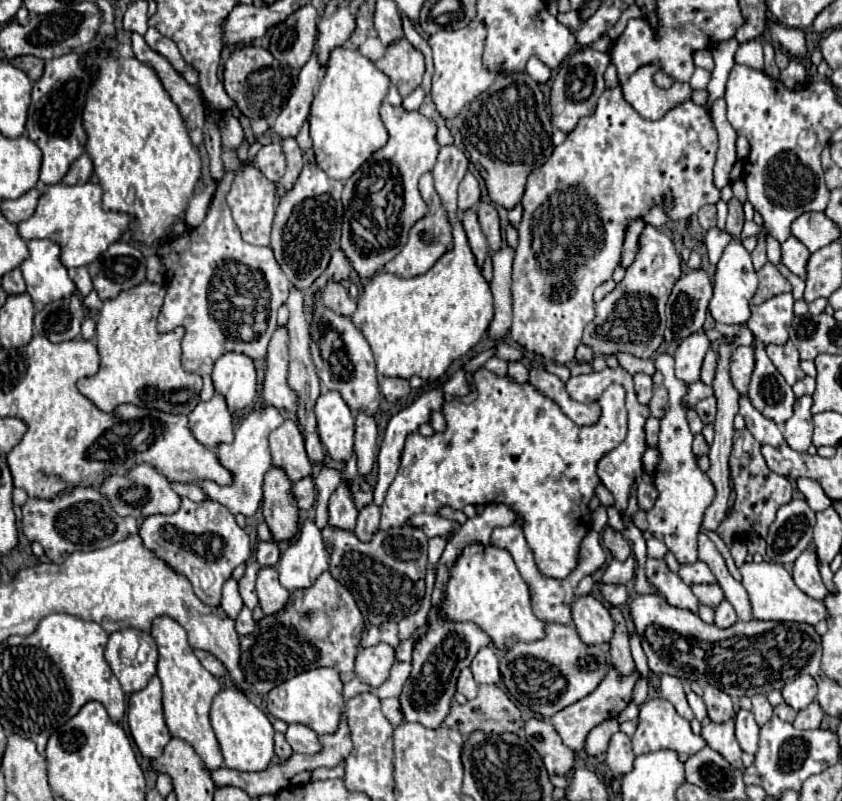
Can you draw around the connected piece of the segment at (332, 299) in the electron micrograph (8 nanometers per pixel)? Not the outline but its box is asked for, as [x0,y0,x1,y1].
[324,282,356,316]

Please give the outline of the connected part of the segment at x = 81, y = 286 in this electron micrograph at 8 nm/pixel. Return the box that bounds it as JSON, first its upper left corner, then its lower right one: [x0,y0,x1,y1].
[68,266,92,296]

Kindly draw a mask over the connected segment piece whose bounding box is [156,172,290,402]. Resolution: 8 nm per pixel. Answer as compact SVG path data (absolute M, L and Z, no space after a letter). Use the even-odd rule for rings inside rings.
M226 172L218 182L204 222L180 238L180 244L184 242L182 250L176 250L176 238L166 240L156 248L156 254L162 258L162 266L166 270L166 296L158 316L158 332L172 332L178 326L186 330L182 338L182 362L184 370L202 376L204 386L200 400L204 402L214 394L210 374L214 362L222 354L238 352L252 360L266 358L270 338L276 330L278 308L286 304L290 292L290 282L284 278L280 266L276 266L272 250L268 246L252 246L242 240L226 204L232 178L234 172ZM240 324L252 326L252 342L240 340Z

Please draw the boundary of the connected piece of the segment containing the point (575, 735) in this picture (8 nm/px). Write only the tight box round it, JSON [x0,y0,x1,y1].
[550,668,638,752]

